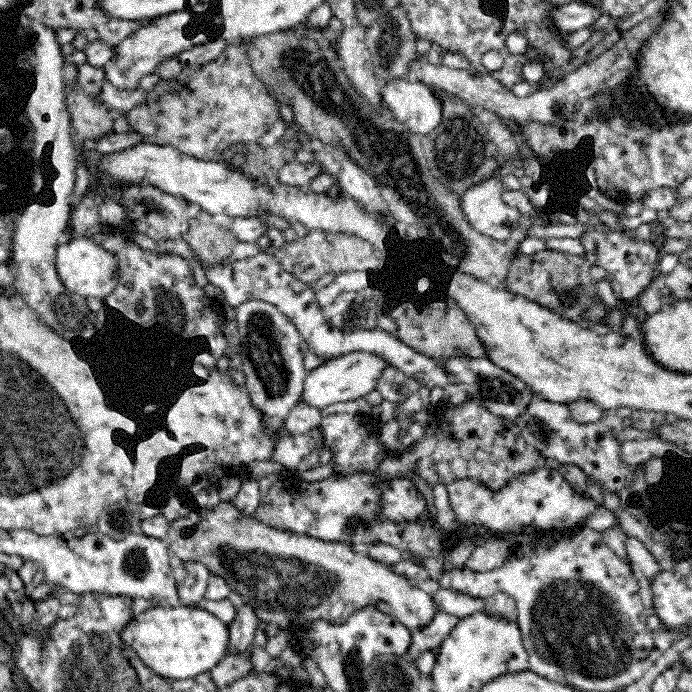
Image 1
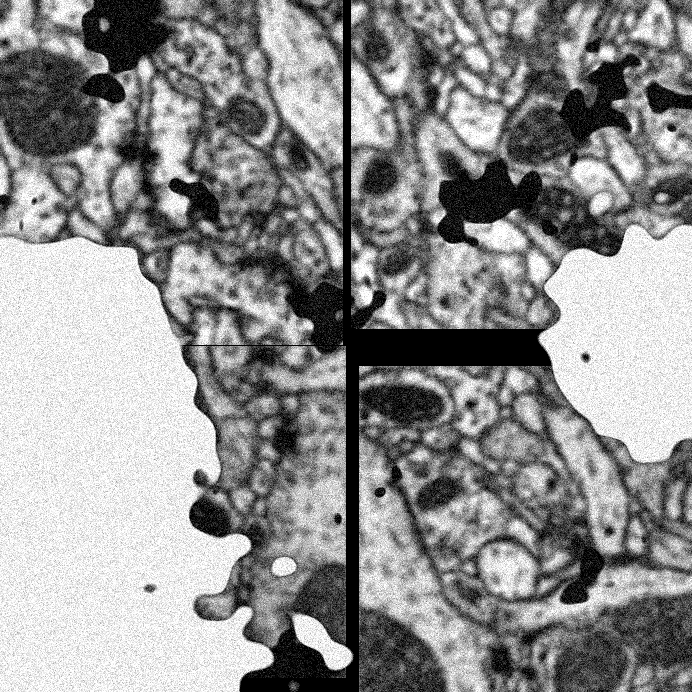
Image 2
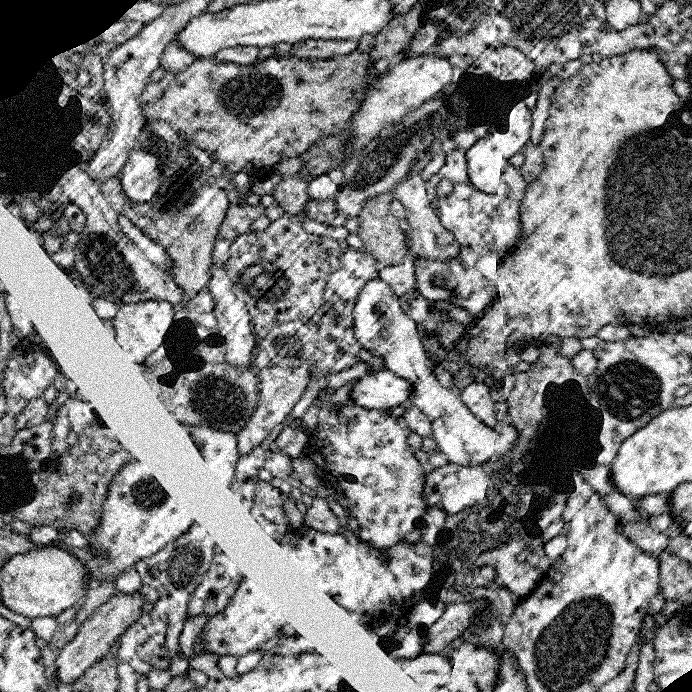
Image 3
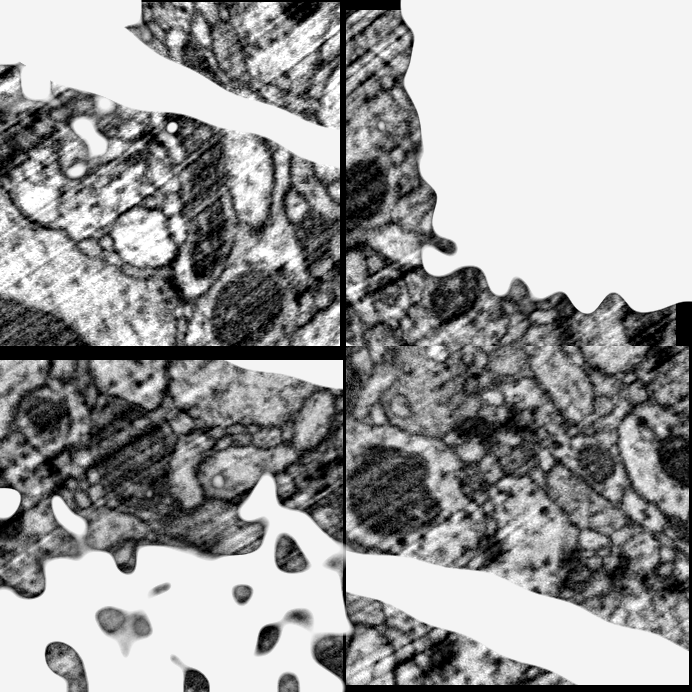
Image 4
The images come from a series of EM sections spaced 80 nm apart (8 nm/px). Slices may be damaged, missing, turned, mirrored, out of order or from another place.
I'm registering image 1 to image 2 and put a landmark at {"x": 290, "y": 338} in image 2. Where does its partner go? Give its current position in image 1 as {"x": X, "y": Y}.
{"x": 319, "y": 440}

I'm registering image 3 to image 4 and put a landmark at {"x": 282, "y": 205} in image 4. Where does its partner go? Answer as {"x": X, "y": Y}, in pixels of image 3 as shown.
{"x": 437, "y": 40}

